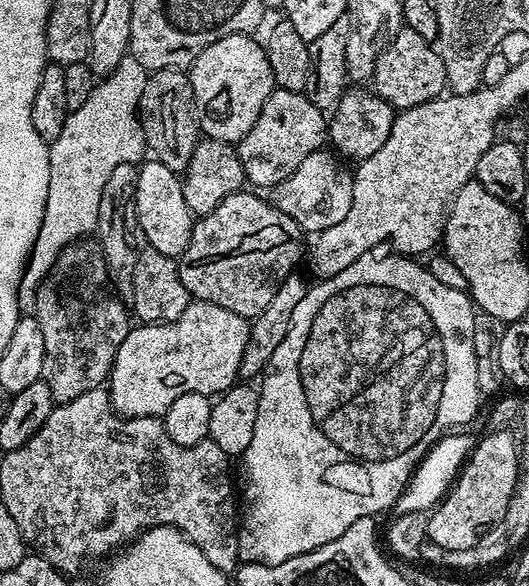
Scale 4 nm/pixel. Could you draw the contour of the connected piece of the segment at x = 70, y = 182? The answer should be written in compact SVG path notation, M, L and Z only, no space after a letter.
M130 55L118 63L118 67L107 77L97 80L90 91L90 99L82 103L82 107L71 110L62 123L62 131L58 139L50 142L48 154L50 155L50 187L46 195L46 211L42 219L42 227L38 231L38 239L34 243L32 252L26 262L26 268L20 279L18 300L21 306L28 307L36 300L38 287L46 279L46 275L54 267L60 252L72 241L78 241L89 236L92 228L101 224L100 204L106 187L106 179L110 177L110 171L114 167L125 163L140 163L144 153L146 157L146 146L144 143L144 132L140 126L140 100L142 91L146 91L146 79L149 70L138 63Z

